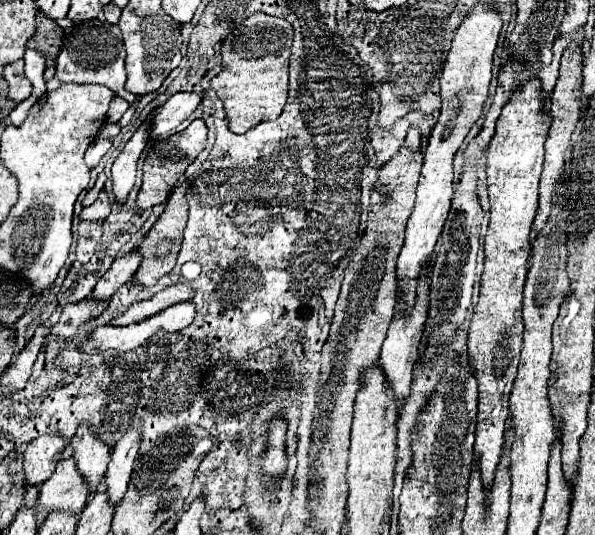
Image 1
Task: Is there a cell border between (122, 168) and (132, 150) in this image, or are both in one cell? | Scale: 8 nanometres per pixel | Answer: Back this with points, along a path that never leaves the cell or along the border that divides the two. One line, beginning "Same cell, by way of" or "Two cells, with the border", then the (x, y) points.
Same cell, by way of (126, 158)

